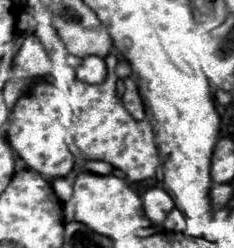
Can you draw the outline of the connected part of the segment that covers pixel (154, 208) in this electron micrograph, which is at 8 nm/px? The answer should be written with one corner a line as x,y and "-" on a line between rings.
159,186
149,188
143,194
143,208
153,224
163,224
165,216
173,210
173,206
175,206
173,198
167,194
167,190
163,190

